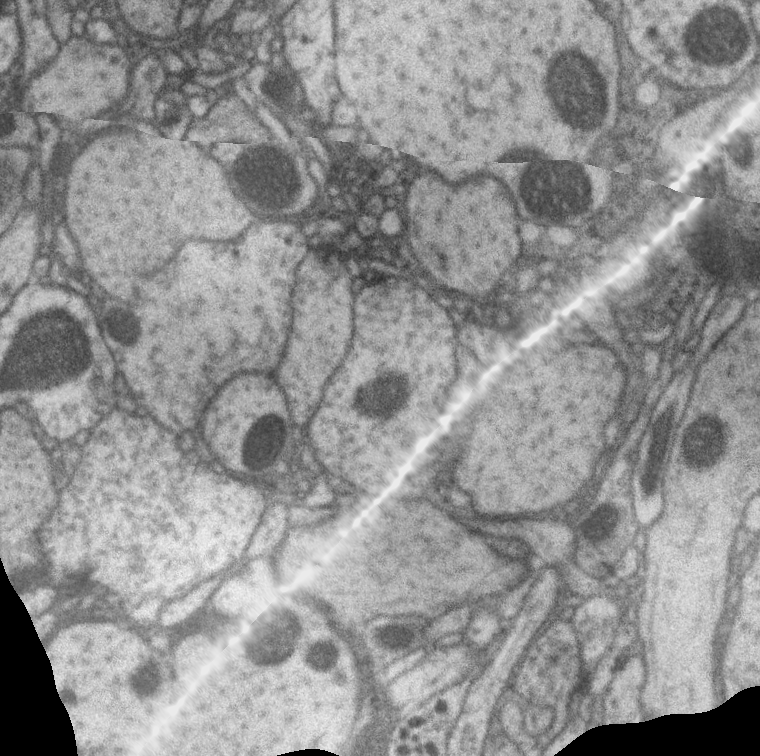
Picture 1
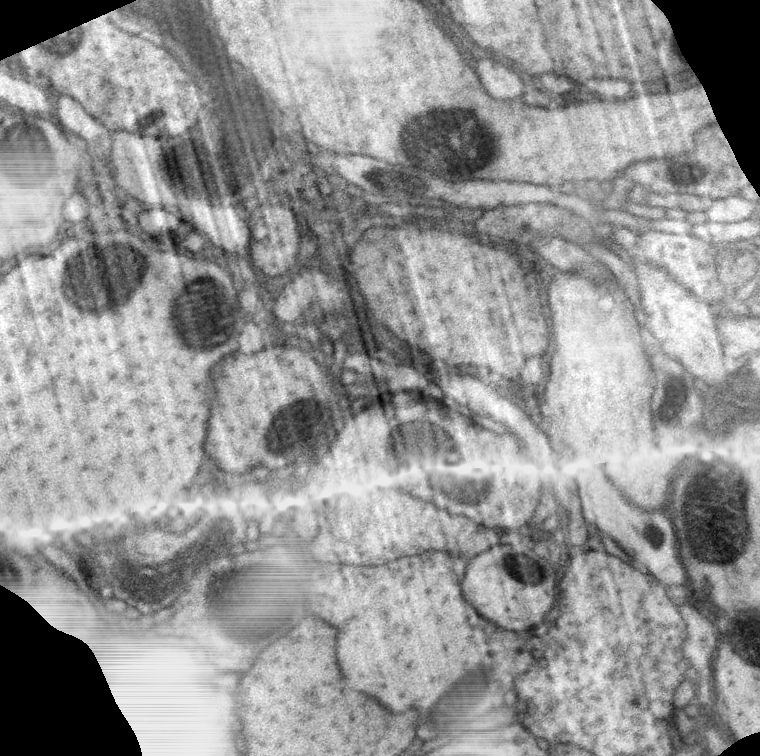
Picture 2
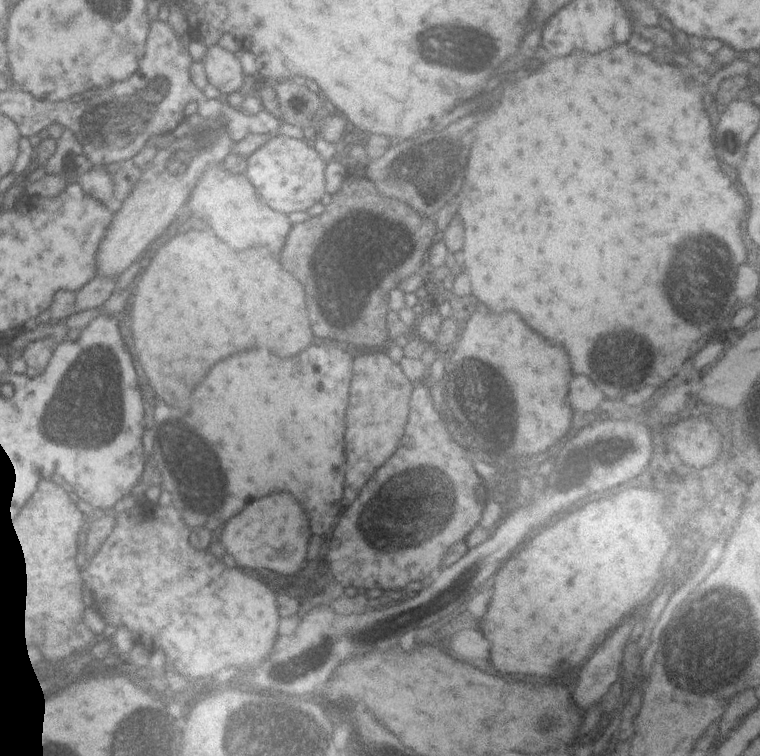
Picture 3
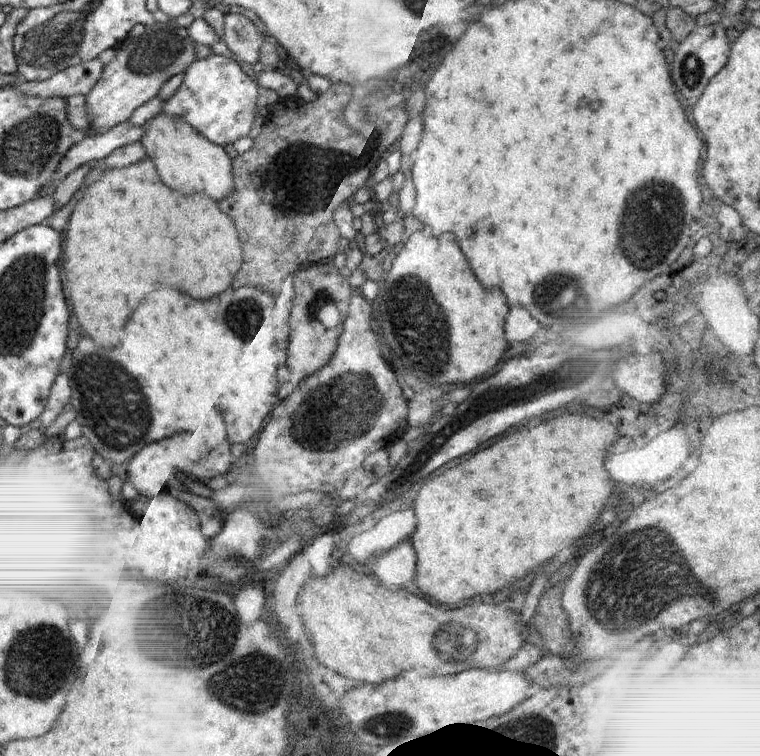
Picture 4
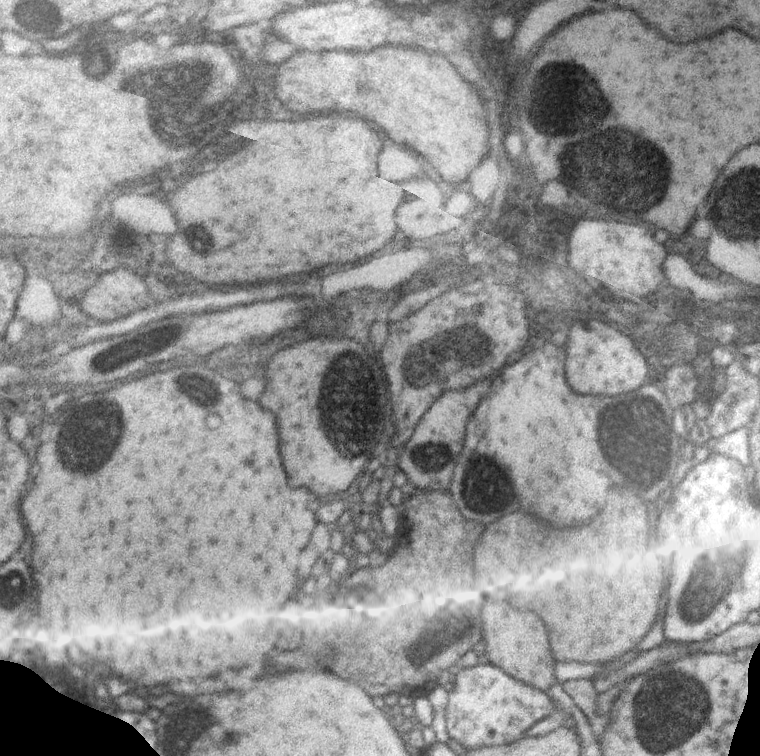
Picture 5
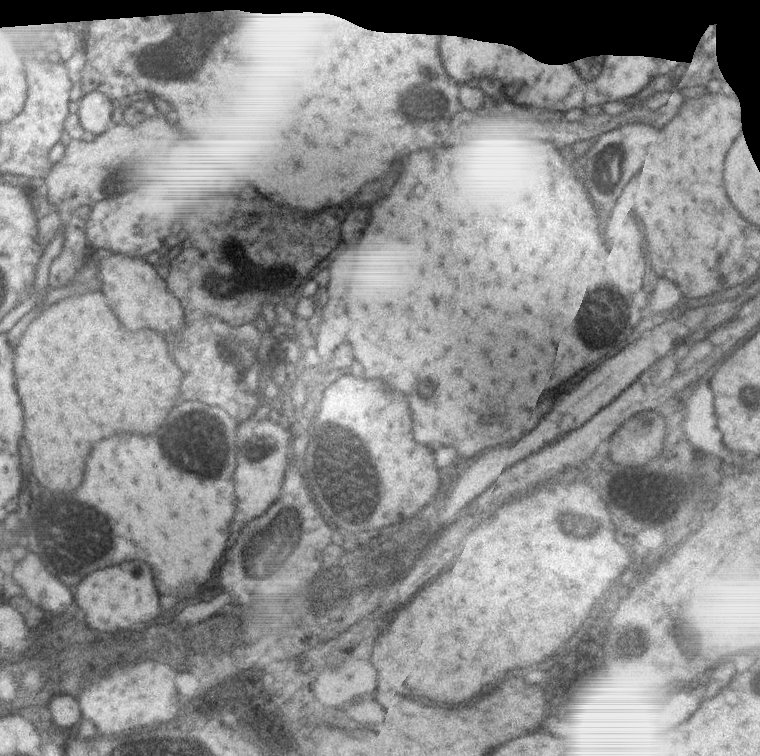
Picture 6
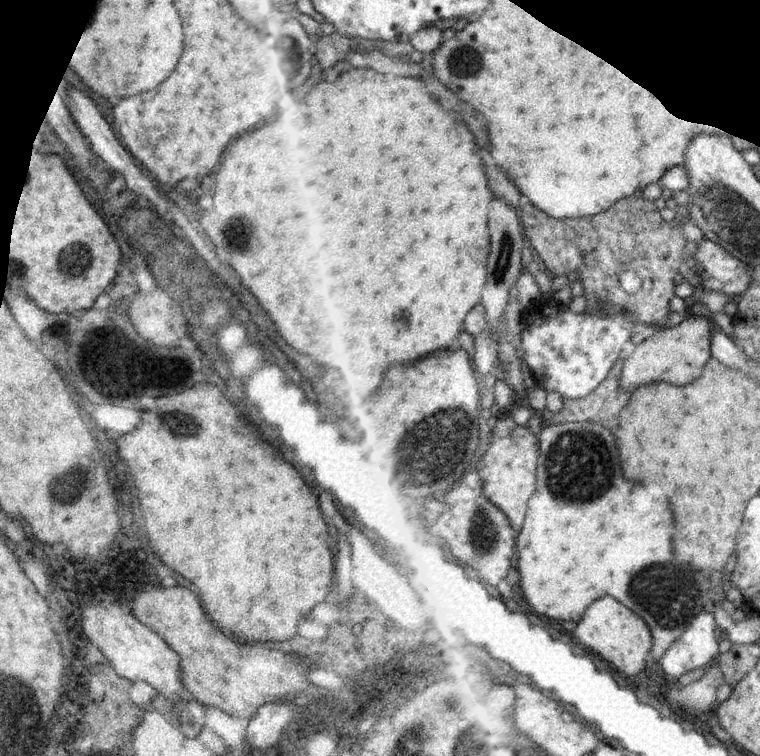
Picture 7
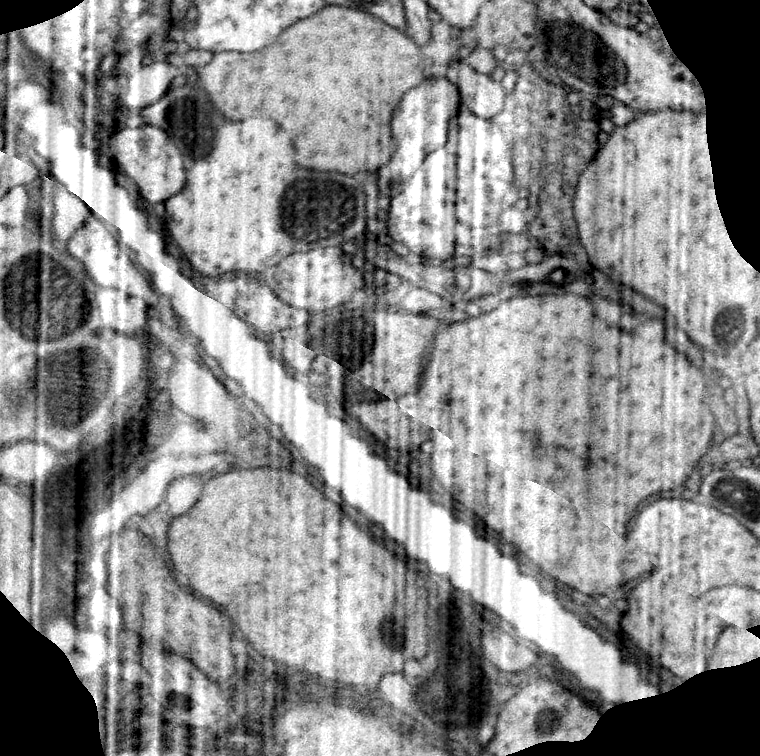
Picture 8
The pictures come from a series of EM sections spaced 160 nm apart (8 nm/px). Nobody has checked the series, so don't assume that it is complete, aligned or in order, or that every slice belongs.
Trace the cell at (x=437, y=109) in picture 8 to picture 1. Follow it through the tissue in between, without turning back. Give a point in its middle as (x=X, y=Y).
(x=84, y=80)

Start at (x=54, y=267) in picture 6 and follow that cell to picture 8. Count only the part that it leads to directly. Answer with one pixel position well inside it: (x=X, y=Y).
(x=508, y=22)

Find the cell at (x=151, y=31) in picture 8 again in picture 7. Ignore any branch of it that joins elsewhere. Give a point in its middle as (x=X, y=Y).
(x=739, y=659)

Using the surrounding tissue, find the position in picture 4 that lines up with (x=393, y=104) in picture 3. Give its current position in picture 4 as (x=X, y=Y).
(x=340, y=44)

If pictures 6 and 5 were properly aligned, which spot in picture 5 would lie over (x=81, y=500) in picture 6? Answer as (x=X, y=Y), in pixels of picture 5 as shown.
(x=614, y=463)

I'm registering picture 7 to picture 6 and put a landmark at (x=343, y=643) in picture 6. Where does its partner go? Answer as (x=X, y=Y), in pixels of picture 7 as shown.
(x=373, y=578)

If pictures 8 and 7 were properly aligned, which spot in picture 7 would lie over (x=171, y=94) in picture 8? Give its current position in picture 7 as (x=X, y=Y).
(x=690, y=618)

